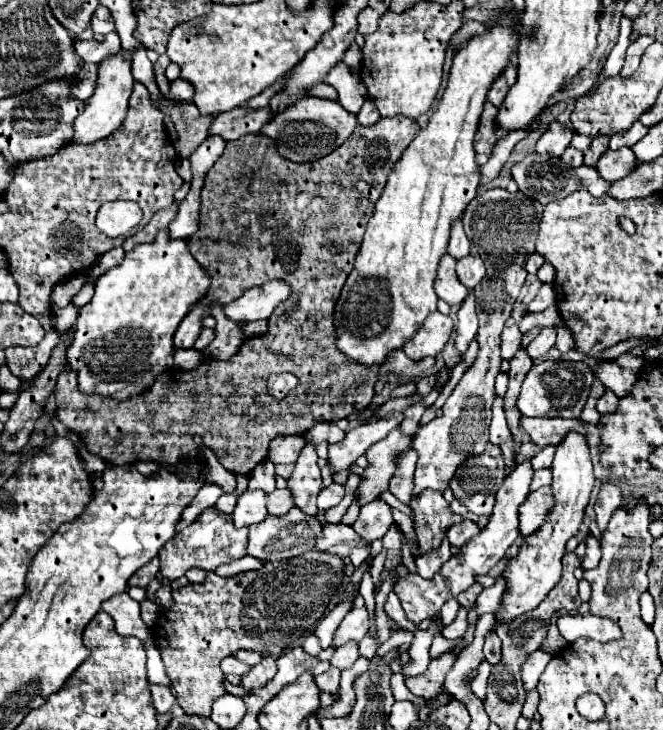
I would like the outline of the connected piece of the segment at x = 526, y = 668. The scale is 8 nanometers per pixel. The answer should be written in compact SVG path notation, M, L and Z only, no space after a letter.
M535 650L533 654L527 656L525 664L521 666L521 680L523 680L525 692L529 692L529 690L533 690L537 686L539 676L545 670L545 666L547 666L549 660L551 660L551 656L545 654L543 650Z

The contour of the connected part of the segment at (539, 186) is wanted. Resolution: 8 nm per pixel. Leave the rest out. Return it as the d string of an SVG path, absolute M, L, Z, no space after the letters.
M527 154L525 160L517 162L511 170L511 176L515 180L515 184L519 186L519 192L523 192L525 196L537 200L539 204L547 206L553 200L561 200L565 196L569 196L575 190L587 190L593 196L603 196L607 194L611 182L603 180L595 168L591 166L579 166L579 168L569 168L567 164L561 162L561 158L553 158L551 154Z

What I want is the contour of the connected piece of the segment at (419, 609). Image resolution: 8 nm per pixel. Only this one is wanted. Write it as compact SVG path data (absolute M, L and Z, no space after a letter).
M529 462L519 464L501 484L499 492L497 492L497 500L495 500L495 508L493 514L489 516L489 524L481 530L481 534L477 534L475 538L471 538L469 542L465 542L465 546L461 546L459 554L455 554L449 562L445 562L445 566L435 574L435 578L425 580L417 574L407 574L403 578L399 578L399 582L395 582L395 594L399 592L399 600L401 606L407 614L407 618L419 626L425 618L437 616L441 606L449 600L449 598L457 598L461 592L465 592L469 586L475 584L475 576L477 574L487 574L507 552L507 548L515 542L515 538L519 536L519 520L517 520L517 510L519 506L525 502L527 494L529 494L529 486L531 486L531 478L533 478L533 468Z

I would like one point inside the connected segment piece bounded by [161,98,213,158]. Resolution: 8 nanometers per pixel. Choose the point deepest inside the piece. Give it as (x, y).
(192, 129)

